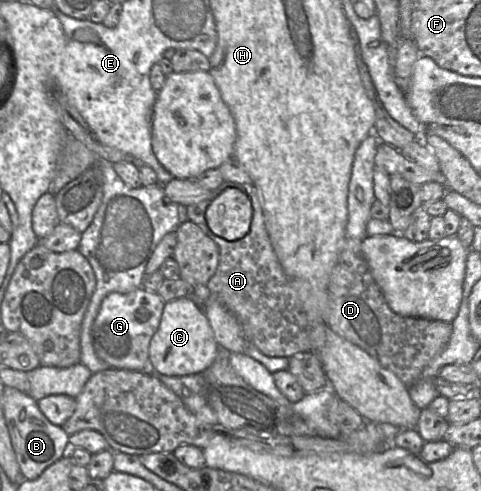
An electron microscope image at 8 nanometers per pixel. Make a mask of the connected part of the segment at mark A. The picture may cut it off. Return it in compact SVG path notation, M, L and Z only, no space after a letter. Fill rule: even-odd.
M224 181L212 194L208 200L201 201L196 204L186 206L189 221L195 223L200 229L210 237L219 248L219 264L215 274L206 284L210 291L211 297L218 299L226 309L228 309L239 321L246 339L254 344L257 349L269 357L287 357L290 358L297 353L311 351L309 339L309 325L306 315L302 308L302 302L295 288L294 279L288 277L275 254L271 244L269 234L267 232L262 208L258 199L257 191L246 192L251 200L252 205L252 221L248 233L241 239L227 241L209 229L205 212L211 199L218 195L230 185L242 185Z

